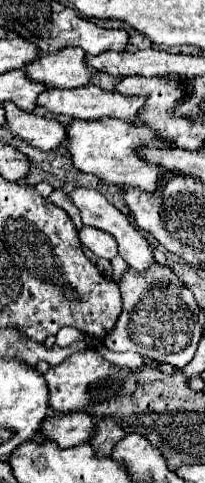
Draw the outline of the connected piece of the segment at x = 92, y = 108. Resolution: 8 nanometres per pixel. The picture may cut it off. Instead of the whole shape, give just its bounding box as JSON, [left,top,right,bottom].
[37,85,143,123]

